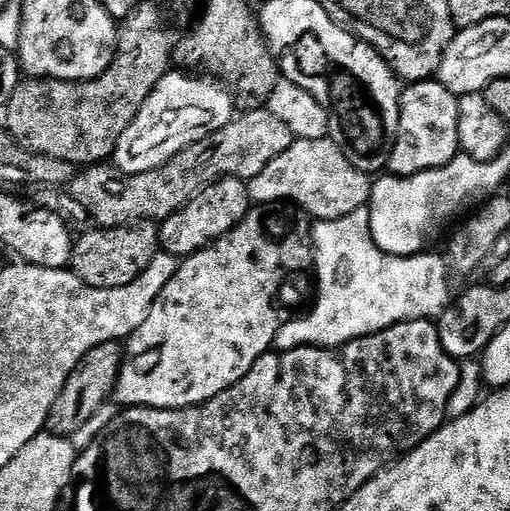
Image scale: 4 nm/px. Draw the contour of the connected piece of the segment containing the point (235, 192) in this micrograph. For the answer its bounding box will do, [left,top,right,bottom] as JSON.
[158,177,252,260]

